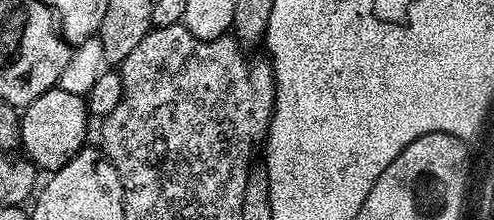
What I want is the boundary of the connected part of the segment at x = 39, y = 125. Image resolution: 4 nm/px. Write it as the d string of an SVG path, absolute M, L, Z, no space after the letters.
M64 86L50 88L41 98L27 105L21 112L21 148L26 159L44 173L56 172L65 166L88 143L87 140L87 101L82 95L70 92Z

